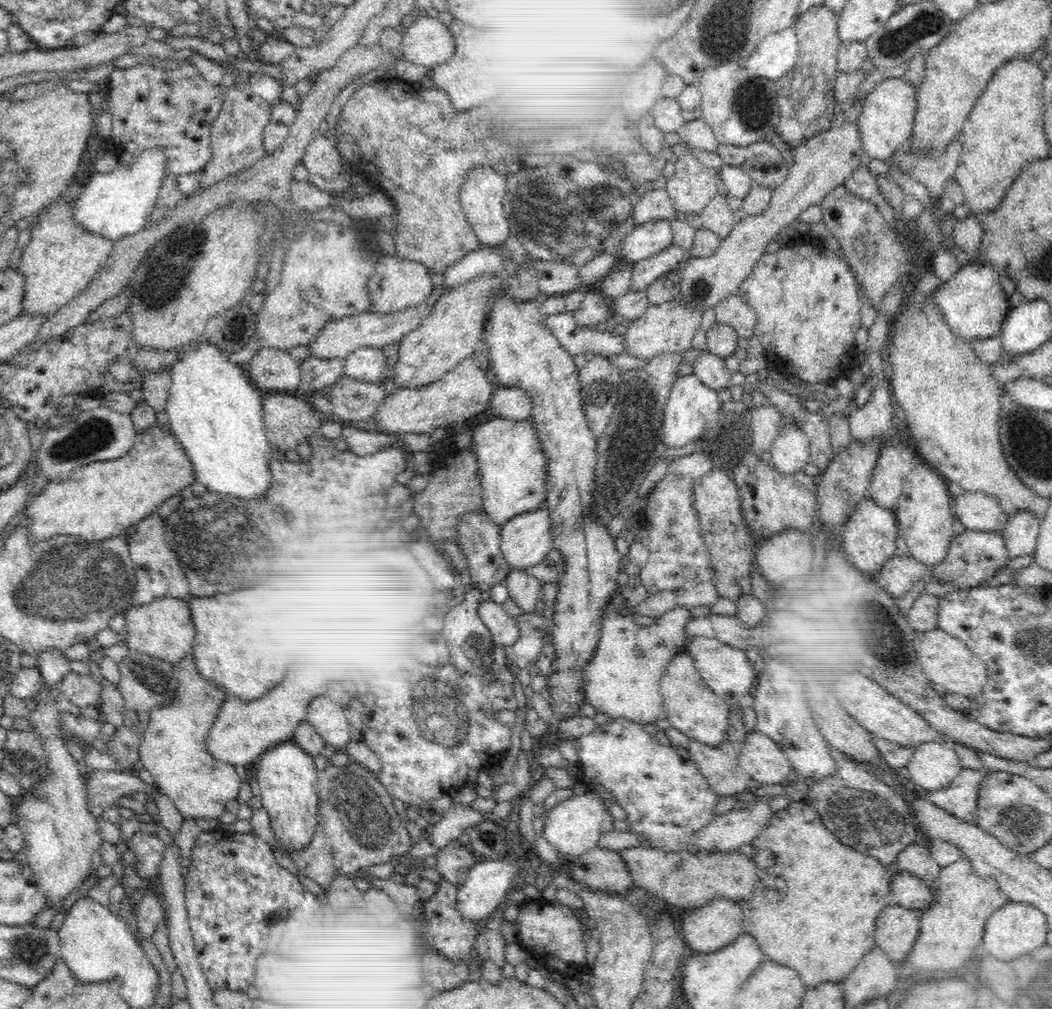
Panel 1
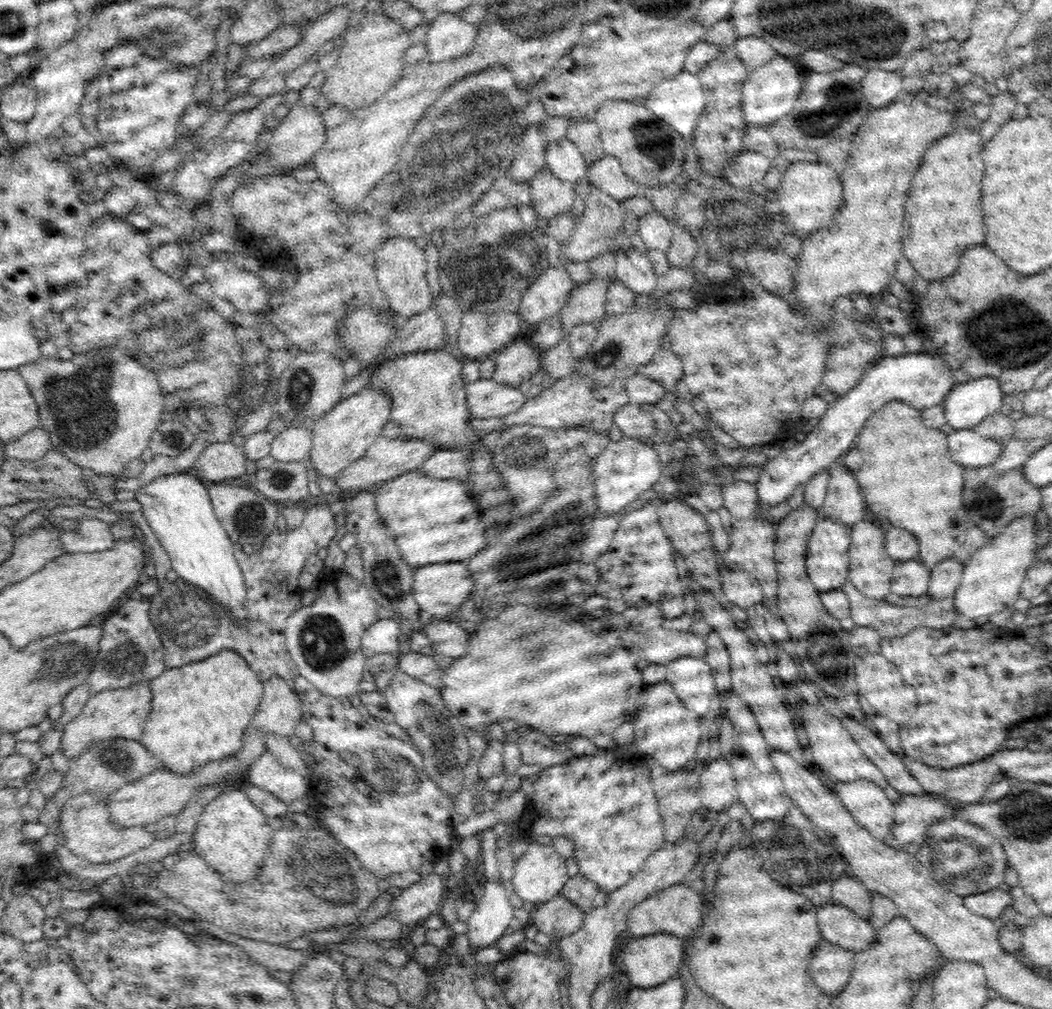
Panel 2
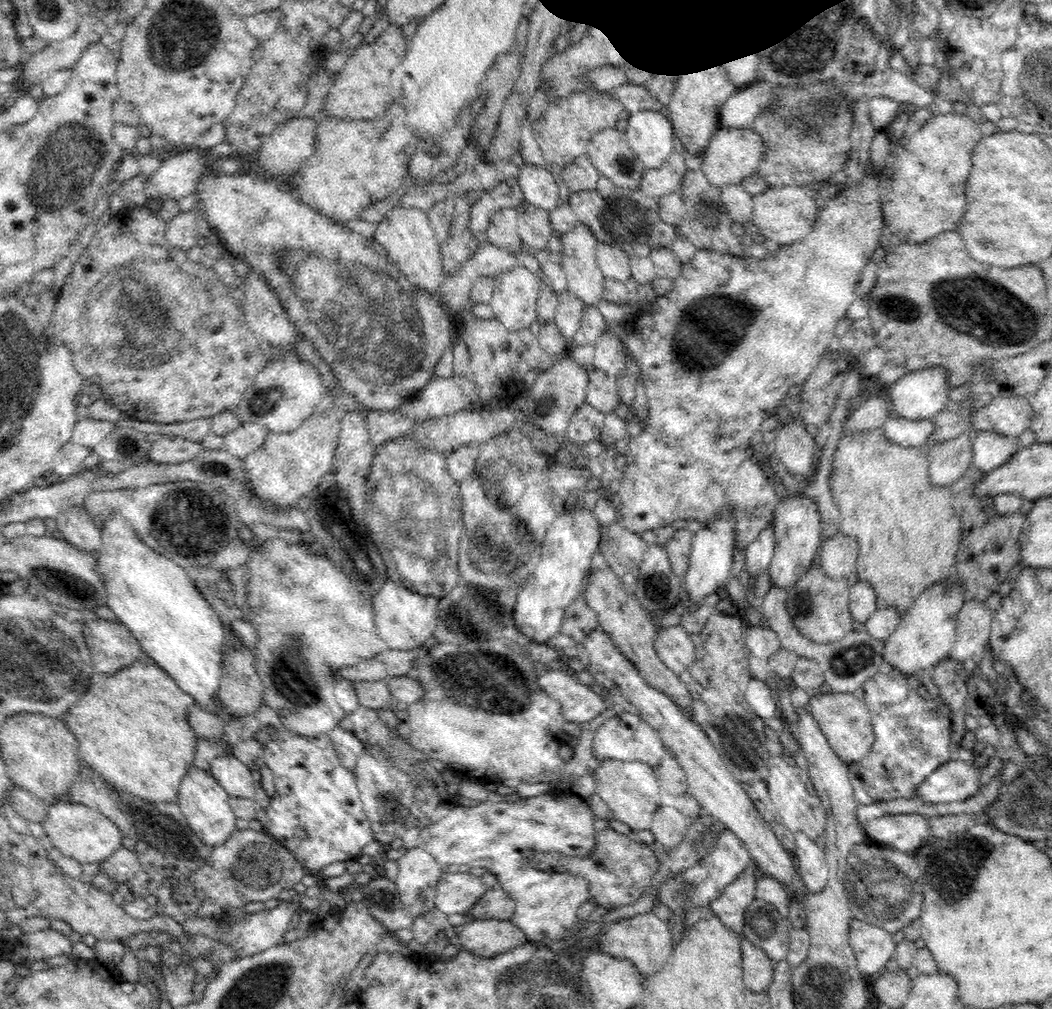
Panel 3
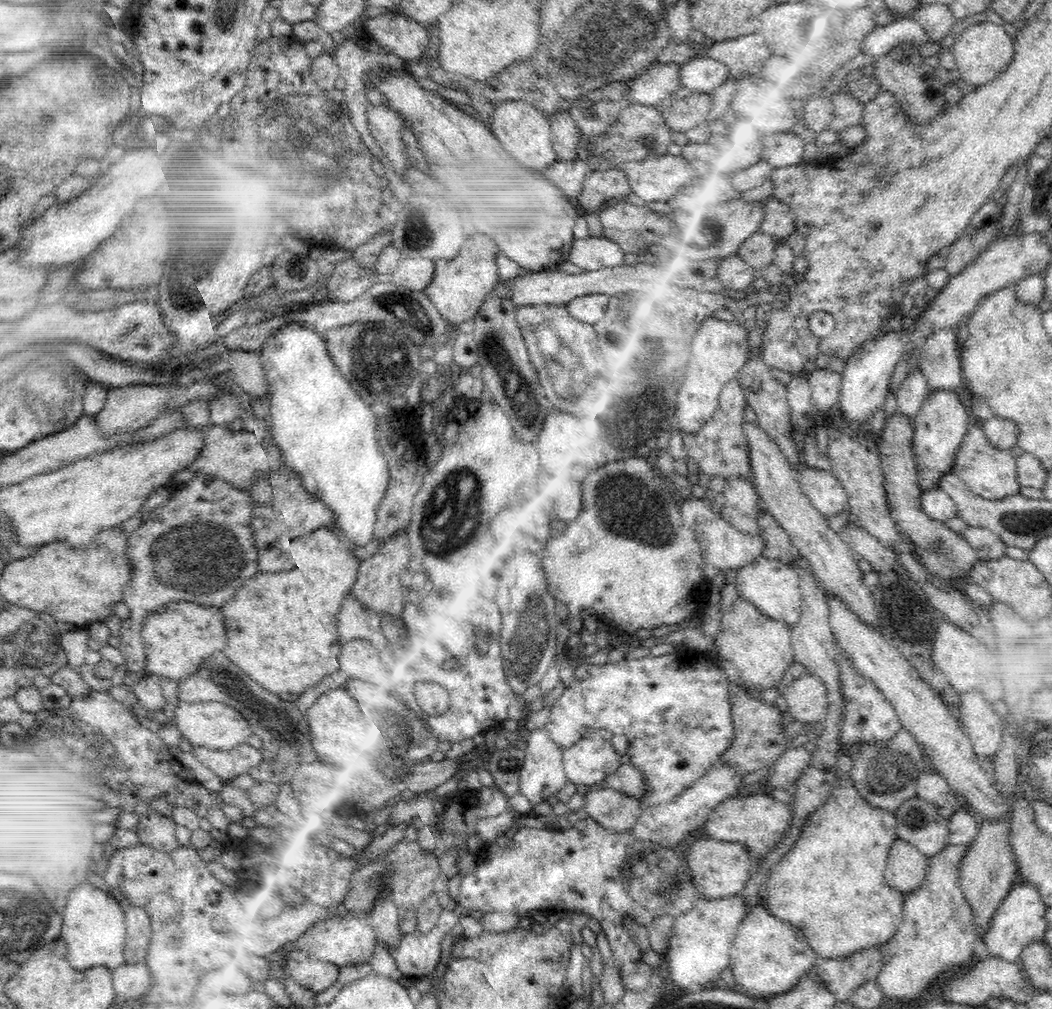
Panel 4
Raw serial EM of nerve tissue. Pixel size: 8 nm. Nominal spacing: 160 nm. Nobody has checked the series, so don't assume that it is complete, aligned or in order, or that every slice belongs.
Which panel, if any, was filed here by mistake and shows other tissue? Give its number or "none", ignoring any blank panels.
none

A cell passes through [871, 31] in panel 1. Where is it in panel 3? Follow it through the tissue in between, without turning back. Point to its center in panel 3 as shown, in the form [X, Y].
[733, 152]

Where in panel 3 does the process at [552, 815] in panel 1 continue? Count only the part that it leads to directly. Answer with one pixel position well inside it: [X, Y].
[457, 891]

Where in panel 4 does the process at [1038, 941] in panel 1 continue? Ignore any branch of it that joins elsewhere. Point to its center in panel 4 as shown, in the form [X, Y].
[1021, 920]

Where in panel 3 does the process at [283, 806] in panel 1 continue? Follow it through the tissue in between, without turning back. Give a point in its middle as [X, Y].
[205, 803]

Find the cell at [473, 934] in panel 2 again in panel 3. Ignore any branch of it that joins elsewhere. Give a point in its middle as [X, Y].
[417, 876]

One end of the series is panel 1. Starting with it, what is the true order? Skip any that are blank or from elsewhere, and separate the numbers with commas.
1, 2, 4, 3

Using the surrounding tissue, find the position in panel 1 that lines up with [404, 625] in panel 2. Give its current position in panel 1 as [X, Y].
[480, 576]

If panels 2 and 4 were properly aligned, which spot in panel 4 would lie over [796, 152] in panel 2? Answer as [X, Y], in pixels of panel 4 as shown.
[980, 8]

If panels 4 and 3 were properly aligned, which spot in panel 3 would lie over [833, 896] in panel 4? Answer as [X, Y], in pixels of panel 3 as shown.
[706, 1001]

